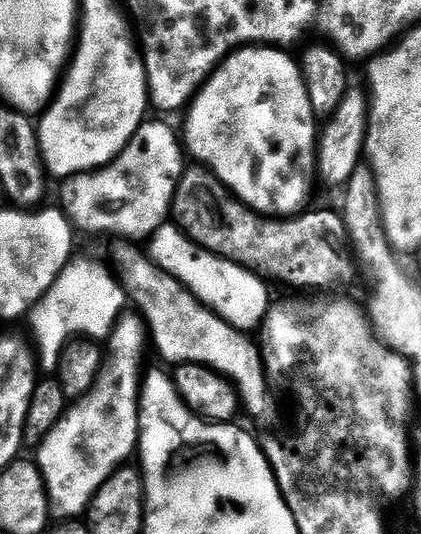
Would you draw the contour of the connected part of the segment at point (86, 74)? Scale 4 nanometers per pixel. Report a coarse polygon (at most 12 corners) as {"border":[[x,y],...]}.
{"border":[[78,56],[38,120],[49,177],[107,168],[150,112],[148,72]]}

